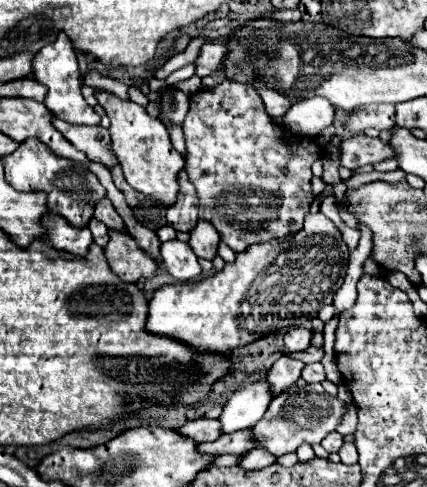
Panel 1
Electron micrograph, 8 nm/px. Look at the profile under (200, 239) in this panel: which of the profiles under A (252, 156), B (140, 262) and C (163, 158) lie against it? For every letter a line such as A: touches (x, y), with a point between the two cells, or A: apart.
A: touches (213, 225)
B: apart
C: apart

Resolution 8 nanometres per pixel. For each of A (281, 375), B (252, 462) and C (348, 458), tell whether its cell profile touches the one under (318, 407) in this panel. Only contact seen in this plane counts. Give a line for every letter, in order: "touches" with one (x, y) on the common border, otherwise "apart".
A: touches (285, 390)
B: touches (265, 450)
C: apart

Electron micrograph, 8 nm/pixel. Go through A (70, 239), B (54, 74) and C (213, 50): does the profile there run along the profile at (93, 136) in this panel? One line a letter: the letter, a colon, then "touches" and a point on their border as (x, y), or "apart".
A: apart
B: touches (74, 123)
C: apart

